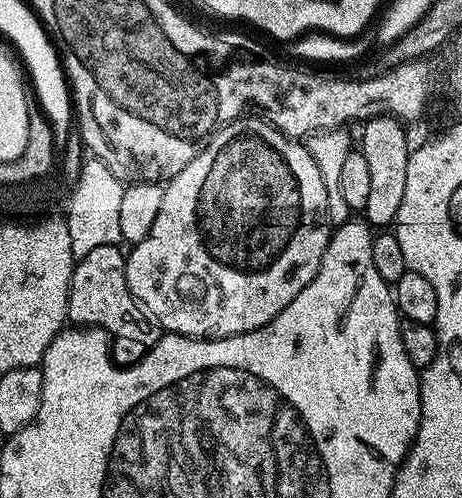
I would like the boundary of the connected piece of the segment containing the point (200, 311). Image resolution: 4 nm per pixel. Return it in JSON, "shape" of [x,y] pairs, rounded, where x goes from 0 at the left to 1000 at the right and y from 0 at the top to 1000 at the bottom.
{"shape":[[[526,229],[500,249],[483,249],[452,281],[431,297],[424,317],[390,341],[353,376],[346,398],[346,422],[338,428],[338,446],[329,446],[329,462],[301,490],[288,492],[271,508],[273,564],[286,598],[299,608],[310,629],[353,669],[379,675],[411,675],[418,683],[483,683],[496,675],[517,675],[530,667],[543,667],[556,659],[569,659],[606,622],[684,558],[693,544],[693,526],[701,518],[701,502],[714,484],[719,452],[708,442],[706,416],[710,414],[710,390],[703,386],[701,357],[693,339],[677,323],[675,309],[662,299],[660,287],[619,273],[606,261],[597,261],[584,247],[563,233]]]}

